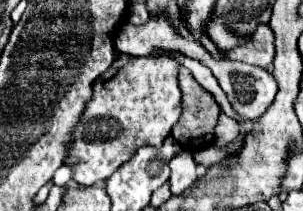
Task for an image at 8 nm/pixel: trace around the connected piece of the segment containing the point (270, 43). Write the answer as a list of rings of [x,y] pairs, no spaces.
[[[258,25],[254,39],[242,47],[236,47],[226,53],[232,61],[244,61],[248,65],[258,65],[264,69],[272,69],[272,61],[276,57],[274,47],[274,33],[268,25]]]

